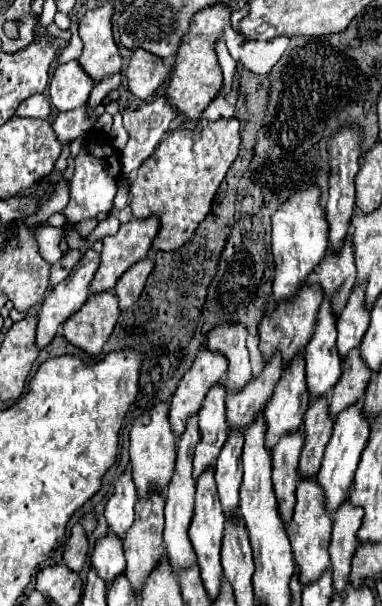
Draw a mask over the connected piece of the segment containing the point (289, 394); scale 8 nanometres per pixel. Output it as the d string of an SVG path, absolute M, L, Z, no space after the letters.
M295 357L285 367L285 373L279 385L275 387L275 397L271 397L271 401L267 403L267 411L263 411L267 423L265 431L267 449L273 449L283 435L299 431L307 409L309 397L305 387L305 365L303 357Z

